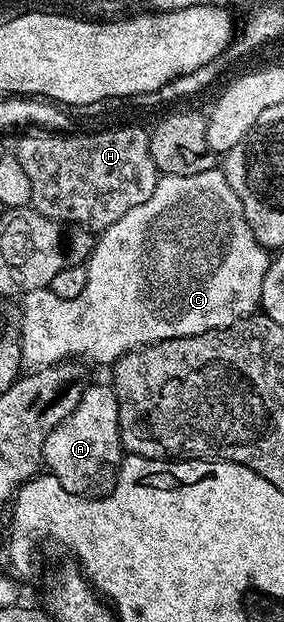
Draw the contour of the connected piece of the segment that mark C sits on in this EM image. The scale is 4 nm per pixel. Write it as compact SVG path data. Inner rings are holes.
M218 167L201 174L160 175L153 194L149 194L141 206L133 206L129 214L121 214L117 222L102 229L85 264L85 290L81 290L77 298L57 298L50 288L33 290L22 297L23 364L28 369L38 370L78 358L92 365L111 366L126 352L144 348L146 344L228 328L260 307L261 286L268 263L268 249L257 242L245 218L239 194L229 186Z

